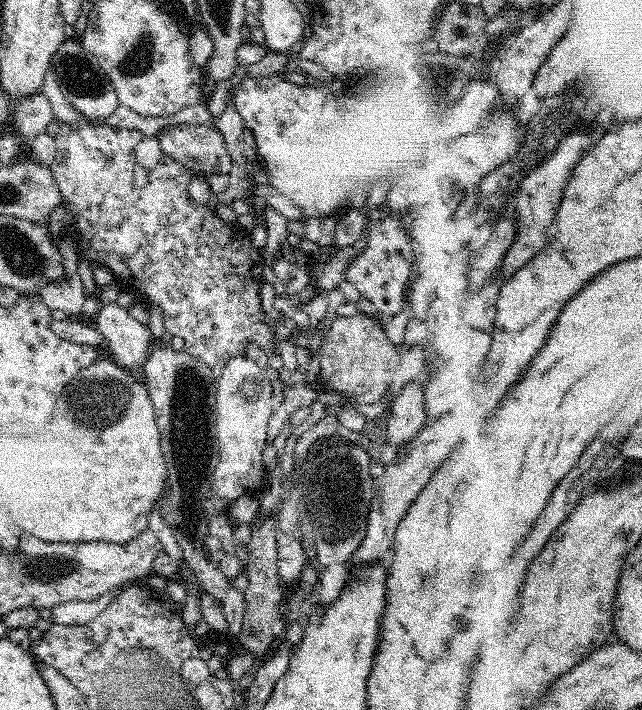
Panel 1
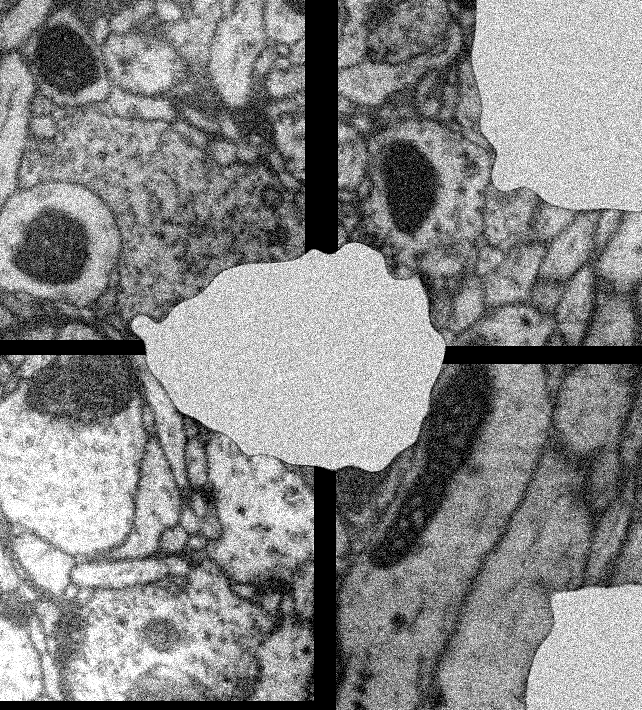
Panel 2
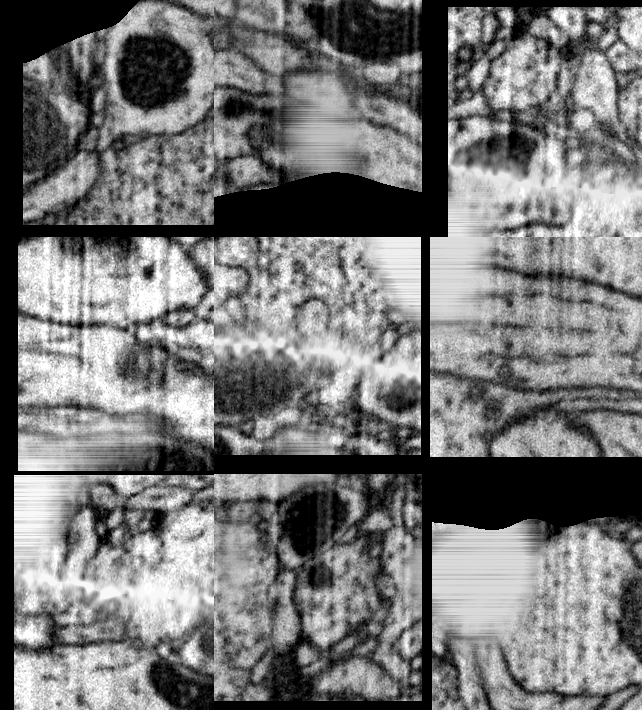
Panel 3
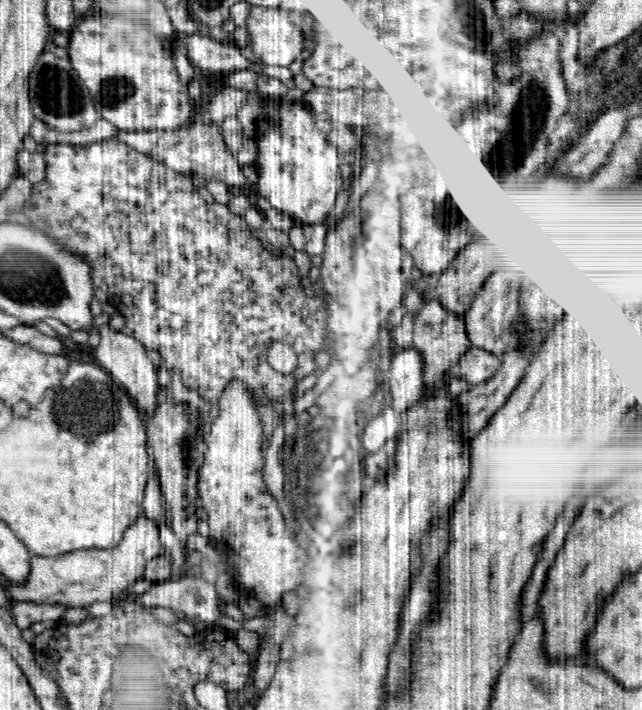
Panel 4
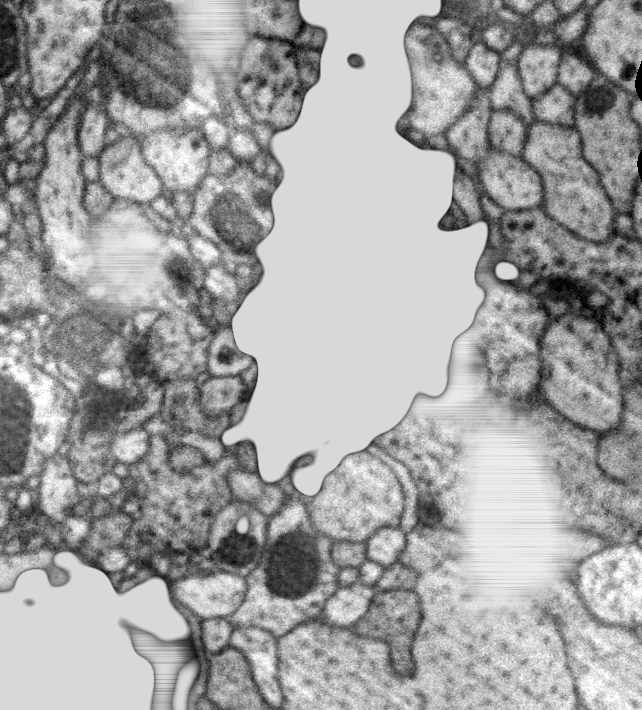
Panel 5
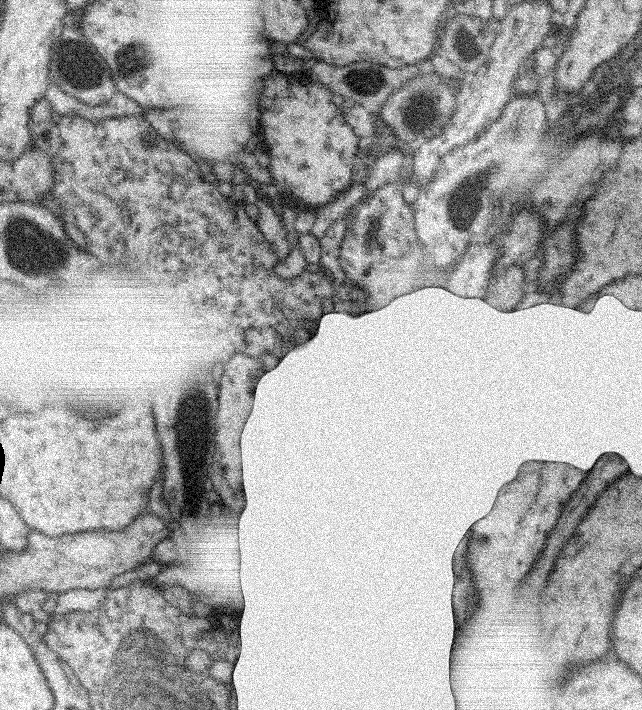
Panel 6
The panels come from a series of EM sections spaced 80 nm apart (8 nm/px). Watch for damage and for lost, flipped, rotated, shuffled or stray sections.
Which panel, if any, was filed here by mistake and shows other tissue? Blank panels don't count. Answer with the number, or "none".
5

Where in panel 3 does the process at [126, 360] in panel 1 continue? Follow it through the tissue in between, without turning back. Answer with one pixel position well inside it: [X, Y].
[62, 190]

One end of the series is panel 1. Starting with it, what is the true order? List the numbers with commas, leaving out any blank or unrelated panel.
1, 6, 4, 3, 2

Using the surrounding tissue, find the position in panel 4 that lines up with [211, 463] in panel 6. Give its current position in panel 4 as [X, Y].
[201, 479]

